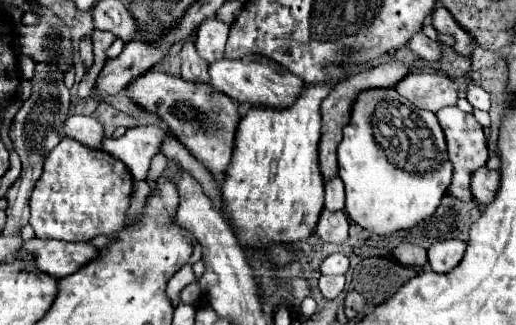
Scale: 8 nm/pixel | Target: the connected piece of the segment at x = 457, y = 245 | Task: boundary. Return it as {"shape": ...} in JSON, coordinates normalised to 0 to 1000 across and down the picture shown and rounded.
{"shape":[[[864,735],[849,742],[829,766],[829,803],[837,834],[845,840],[868,840],[876,834],[899,791],[903,748],[891,735]]]}

